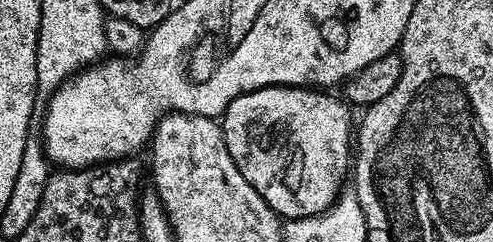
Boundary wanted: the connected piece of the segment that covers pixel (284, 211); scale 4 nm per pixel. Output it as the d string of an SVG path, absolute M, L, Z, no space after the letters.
M264 86L231 100L219 119L227 152L231 152L231 160L243 172L243 180L282 219L310 218L330 210L343 193L341 185L350 177L355 118L349 115L350 107L333 94L336 93L304 86Z

